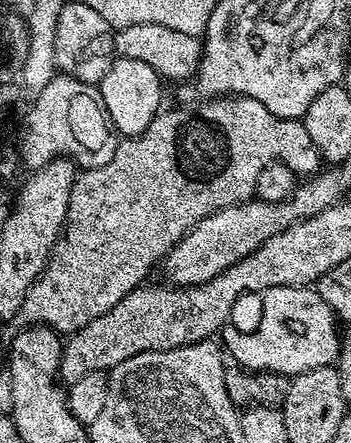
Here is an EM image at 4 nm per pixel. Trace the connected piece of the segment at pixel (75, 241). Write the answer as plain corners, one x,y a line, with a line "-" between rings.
227,95
202,99
199,102
199,105
194,105
191,109
163,108
154,116
152,123
148,123
148,127
139,137
122,137
112,159
108,159
108,163
95,169
83,168
75,176
74,186
70,192
68,211
66,212
66,224
63,225
62,231
58,235
58,241
50,253
50,258
46,261
46,266
42,269
42,274
36,278
34,286
26,293
24,303
16,318
19,326
43,324
59,335
69,335
80,331
80,327
84,327
88,323
92,323
92,319
112,311
112,307
116,307
116,303
120,303
120,299
124,299
124,295
128,295
143,284
149,278
146,276
157,265
159,268
165,262
166,257
172,251
172,247
176,247
176,243
180,243
180,239
184,239
184,235
188,235
188,231
192,231
192,227
196,227
196,223
200,223
205,217
224,207
243,205
246,201
251,200
255,196
254,188
258,182
258,176
260,171
264,171
264,167
275,163
286,165
295,175
302,177
311,176
319,170
322,163
321,154
316,145
312,143
312,139
309,138
308,131
302,126
301,120
293,117
278,117
267,102
257,101
251,97

